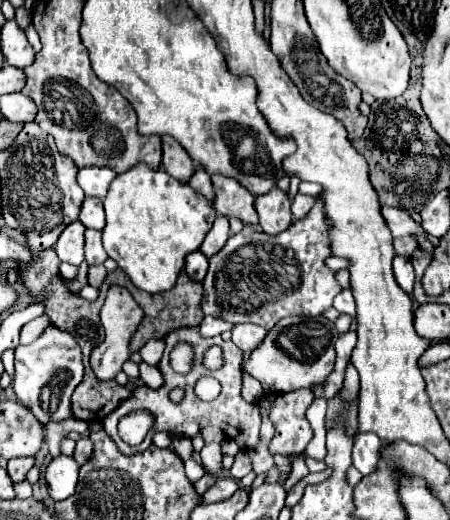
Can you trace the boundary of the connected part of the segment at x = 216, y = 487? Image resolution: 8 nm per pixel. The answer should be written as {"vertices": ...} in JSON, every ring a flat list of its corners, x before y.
{"vertices":[[219,478,205,494,201,494,201,504,211,504,217,500,229,498,237,490,237,482,233,478]]}

